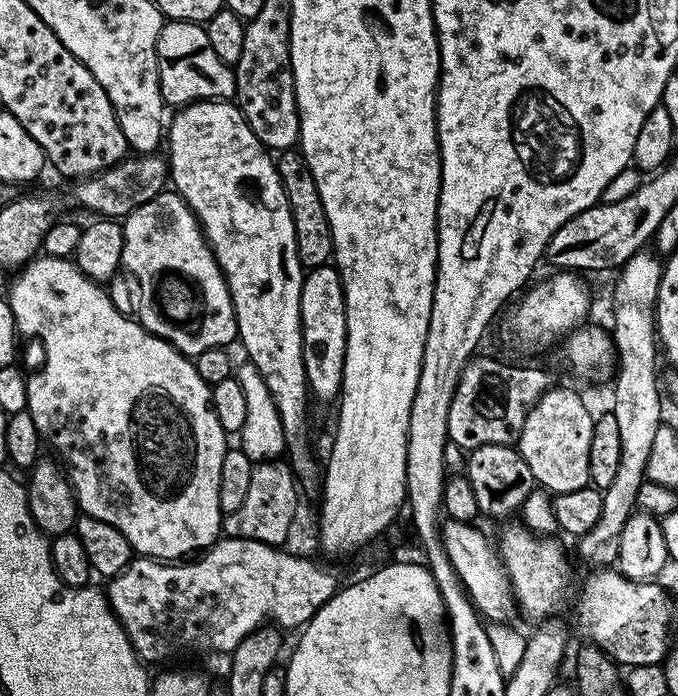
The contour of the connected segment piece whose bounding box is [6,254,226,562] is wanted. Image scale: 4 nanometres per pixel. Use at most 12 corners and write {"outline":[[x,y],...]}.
{"outline":[[71,259],[6,299],[79,511],[144,558],[221,539],[210,385]]}

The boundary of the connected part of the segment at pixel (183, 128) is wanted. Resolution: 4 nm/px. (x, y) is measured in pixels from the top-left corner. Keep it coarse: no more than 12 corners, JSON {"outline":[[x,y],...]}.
{"outline":[[235,103],[166,124],[171,187],[224,275],[238,344],[306,497],[306,269],[269,149]]}

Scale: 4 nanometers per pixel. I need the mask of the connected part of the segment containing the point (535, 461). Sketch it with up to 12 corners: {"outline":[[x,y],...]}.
{"outline":[[553,386],[518,451],[549,493],[589,487],[594,412]]}

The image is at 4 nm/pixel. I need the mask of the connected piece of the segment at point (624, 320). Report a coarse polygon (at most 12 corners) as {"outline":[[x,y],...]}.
{"outline":[[655,251],[616,280],[610,411],[622,459],[600,521],[575,541],[592,570],[616,564],[662,424]]}

